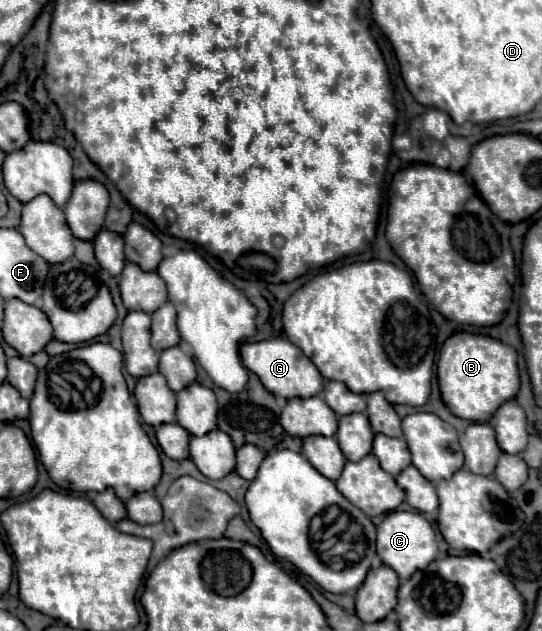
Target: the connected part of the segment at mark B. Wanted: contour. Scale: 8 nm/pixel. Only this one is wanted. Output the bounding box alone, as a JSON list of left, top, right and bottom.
[437,331,519,423]

